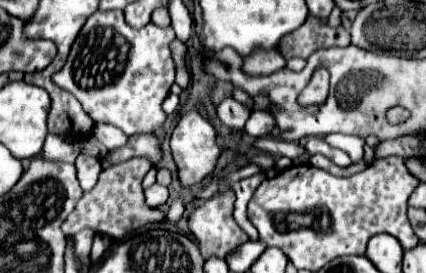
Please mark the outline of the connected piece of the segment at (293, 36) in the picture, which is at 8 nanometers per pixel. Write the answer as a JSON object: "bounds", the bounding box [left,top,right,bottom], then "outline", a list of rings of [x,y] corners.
{"bounds":[277,18,349,60],"outline":[[[307,18],[307,22],[281,38],[277,50],[279,54],[289,60],[293,56],[309,58],[315,50],[325,46],[349,46],[349,32],[343,26],[331,28],[321,18]]]}

